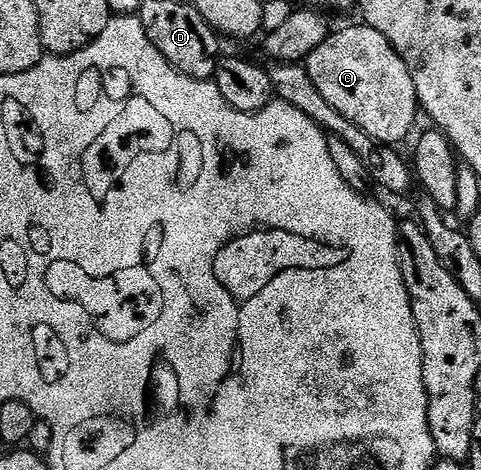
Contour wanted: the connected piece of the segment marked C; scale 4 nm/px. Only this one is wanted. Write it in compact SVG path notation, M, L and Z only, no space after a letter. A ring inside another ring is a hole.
M357 22L354 28L334 31L319 50L309 55L307 67L311 82L319 86L319 94L323 94L343 118L371 134L371 138L390 146L401 146L409 135L414 135L413 127L419 117L415 82L403 58L399 58L391 42L387 42L379 30Z

